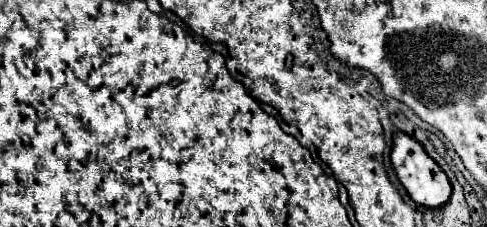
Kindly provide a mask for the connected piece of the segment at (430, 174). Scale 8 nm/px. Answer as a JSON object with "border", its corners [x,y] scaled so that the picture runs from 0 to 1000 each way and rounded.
{"border":[[[811,581],[807,590],[807,661],[803,661],[803,714],[807,740],[823,793],[823,811],[832,819],[832,837],[840,846],[840,863],[864,899],[864,907],[906,907],[922,881],[926,863],[926,802],[914,775],[914,758],[906,749],[906,731],[873,670],[873,652],[844,608],[832,581]]]}

